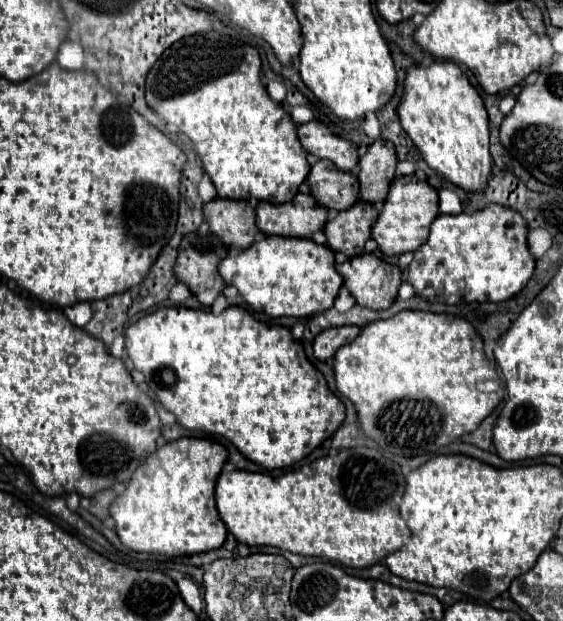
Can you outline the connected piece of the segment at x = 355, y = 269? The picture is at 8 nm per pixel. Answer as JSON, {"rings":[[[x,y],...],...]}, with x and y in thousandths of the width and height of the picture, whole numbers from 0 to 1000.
{"rings":[[[639,409],[597,428],[611,448],[611,464],[632,480],[632,490],[657,499],[686,499],[703,483],[710,435],[664,409]]]}

